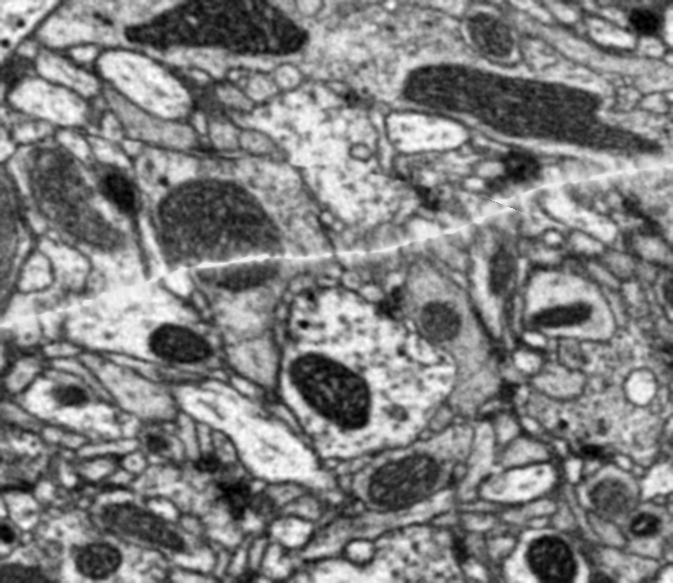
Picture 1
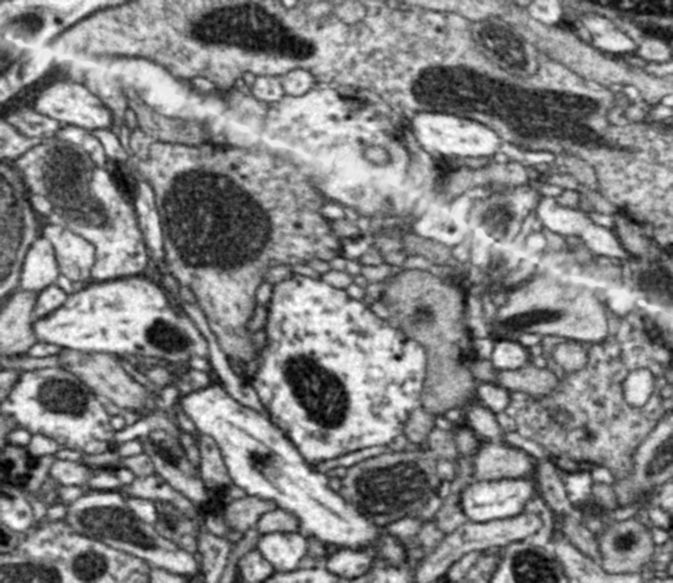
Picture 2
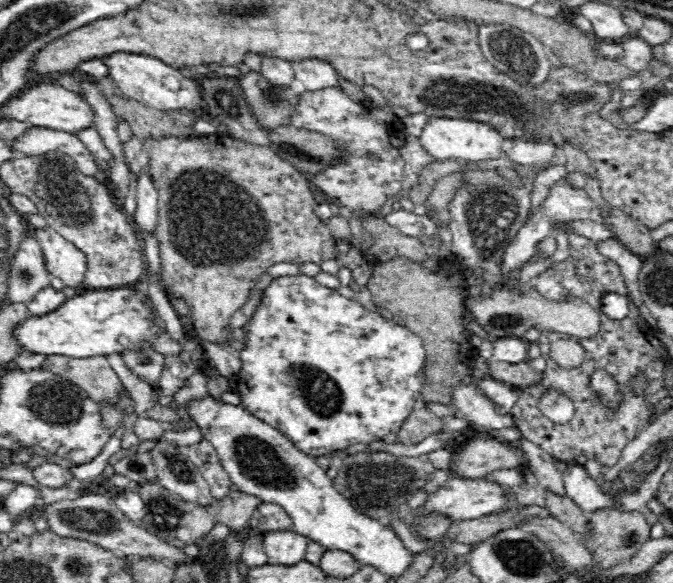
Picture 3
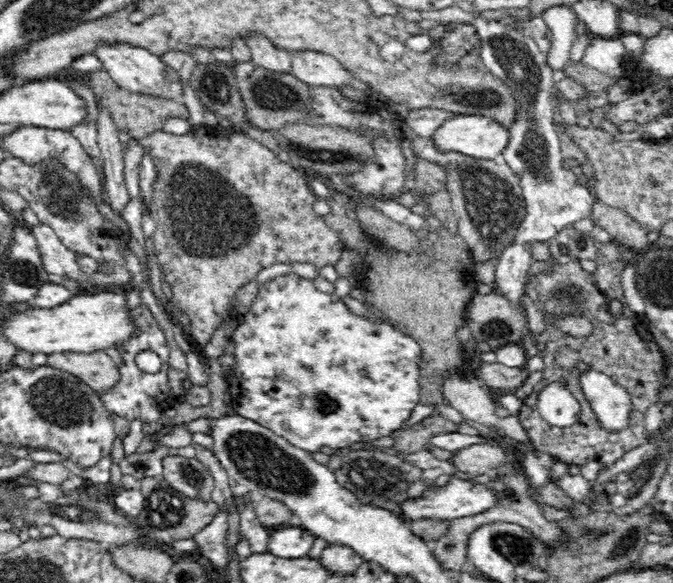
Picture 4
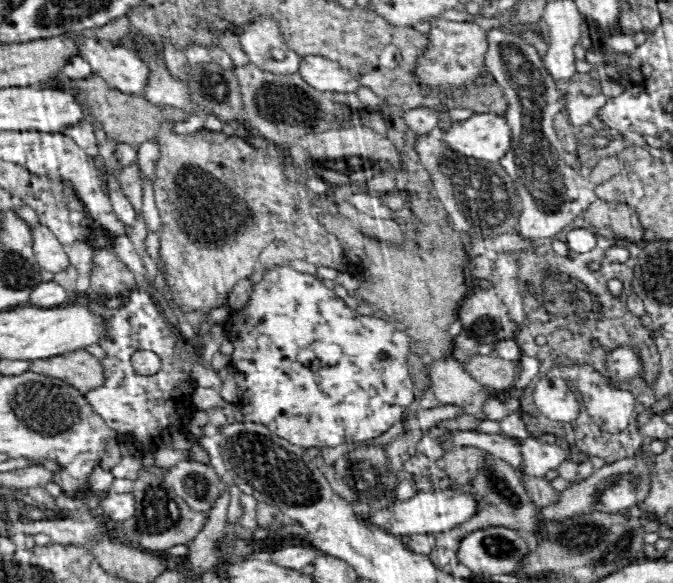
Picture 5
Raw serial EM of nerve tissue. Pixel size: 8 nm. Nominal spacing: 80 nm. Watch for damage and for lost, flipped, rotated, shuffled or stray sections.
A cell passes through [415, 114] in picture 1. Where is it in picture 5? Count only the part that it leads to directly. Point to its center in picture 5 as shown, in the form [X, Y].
[486, 136]

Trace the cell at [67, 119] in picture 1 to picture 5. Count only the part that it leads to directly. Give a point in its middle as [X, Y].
[10, 109]

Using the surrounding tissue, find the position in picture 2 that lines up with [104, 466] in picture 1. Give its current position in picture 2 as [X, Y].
[96, 468]

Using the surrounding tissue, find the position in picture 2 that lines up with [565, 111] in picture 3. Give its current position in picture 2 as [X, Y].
[561, 114]

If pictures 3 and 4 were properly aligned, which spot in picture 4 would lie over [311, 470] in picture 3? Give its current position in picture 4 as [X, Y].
[312, 467]

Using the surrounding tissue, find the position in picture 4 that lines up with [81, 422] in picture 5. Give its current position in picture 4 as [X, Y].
[90, 418]

